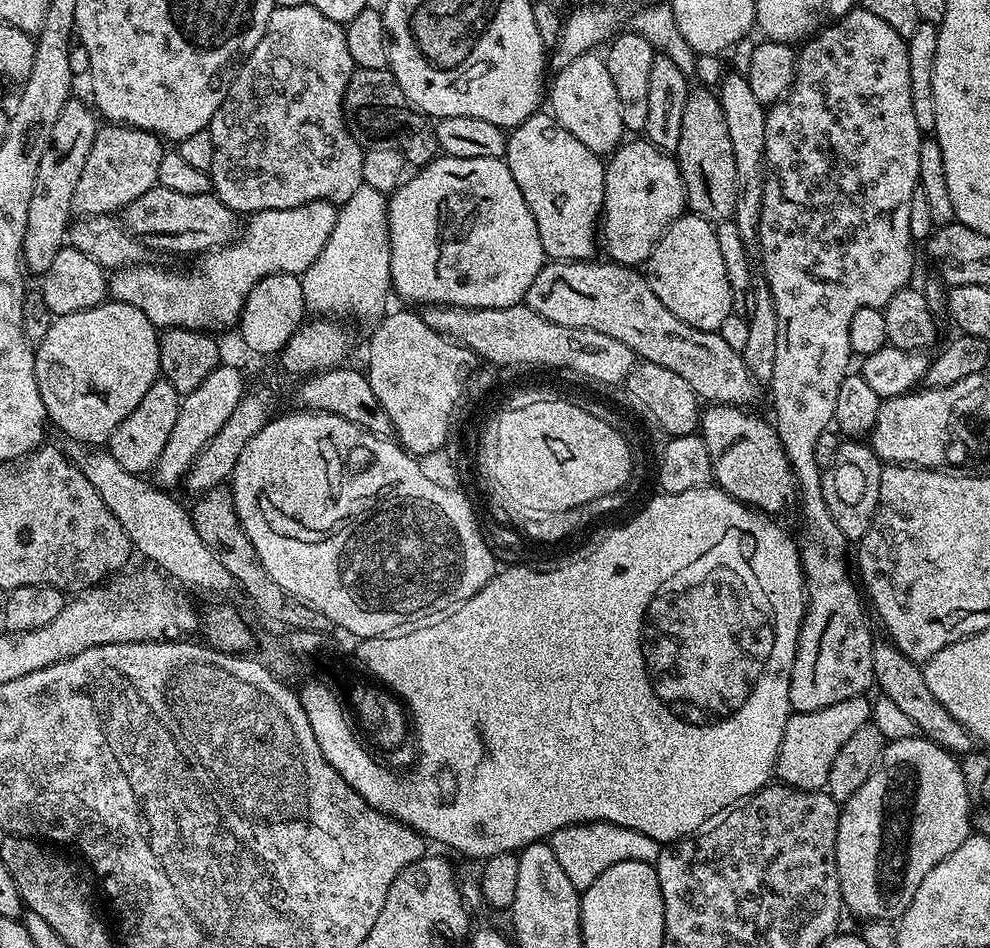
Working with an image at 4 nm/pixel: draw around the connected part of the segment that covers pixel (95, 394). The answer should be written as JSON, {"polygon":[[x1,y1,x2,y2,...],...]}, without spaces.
{"polygon":[[113,299,96,304,93,308,82,309,76,313,68,313,65,316,55,317,50,330,46,330,46,338,42,338,42,342,35,345,34,351,36,353,38,390,42,394,42,402,44,403,47,419,51,423,53,420,69,436,69,441,79,442,85,446,107,445,108,435,139,406,142,398,146,398,146,390,150,390,152,383,160,376,160,332,152,325,150,318,146,318,146,314,142,314,142,310]]}

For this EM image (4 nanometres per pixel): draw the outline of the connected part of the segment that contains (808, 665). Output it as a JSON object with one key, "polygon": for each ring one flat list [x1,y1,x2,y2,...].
{"polygon":[[823,511,814,513,808,524,808,537,798,548,800,565,804,567,806,607,790,678,792,712,813,712,834,706,834,702,852,700,855,696,865,695,869,691,867,688,871,689,874,684,874,633,868,629,869,613,861,589,854,576,852,581,848,573,844,547,846,541,836,529,836,523]]}

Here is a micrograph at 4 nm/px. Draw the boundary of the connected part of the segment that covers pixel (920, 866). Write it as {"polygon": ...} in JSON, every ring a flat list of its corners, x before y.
{"polygon":[[911,735,901,740,889,739,885,743,880,763,870,778,866,778,856,793,843,801,840,810,836,865,844,908,861,916,864,922,899,921,906,906,914,902,914,894,918,886,922,886,922,878,926,878,926,874,930,874,938,862,954,854,954,850,966,842,974,828,974,811,968,801,968,780,956,761,959,759,925,735]]}

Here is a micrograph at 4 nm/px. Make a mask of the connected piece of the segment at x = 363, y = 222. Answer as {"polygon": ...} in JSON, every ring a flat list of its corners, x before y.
{"polygon":[[364,183,354,195,339,205,334,230,330,230,330,238,326,238,326,246,322,246,322,254,314,258,314,262,300,276,304,307,309,313,320,318,342,318,353,316,356,320,372,320,376,322,389,311,388,292,393,291,390,274,390,238,388,237,388,202,389,197,383,192,374,190]]}

